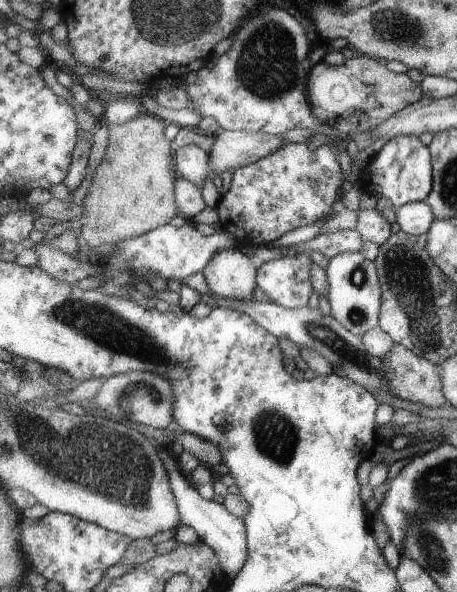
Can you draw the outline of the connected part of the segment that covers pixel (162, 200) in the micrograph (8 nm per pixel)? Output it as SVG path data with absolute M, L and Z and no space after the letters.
M140 109L136 116L133 116L128 122L122 124L110 124L109 123L109 136L108 145L105 150L105 155L101 163L97 166L96 172L92 176L91 187L89 188L89 193L87 197L83 200L84 205L84 218L85 225L82 227L84 234L84 239L91 245L96 245L99 243L117 245L120 241L137 237L138 235L143 235L148 231L154 230L155 228L160 228L162 225L168 224L173 217L179 215L177 205L175 205L175 179L177 176L176 163L174 159L174 151L172 147L174 143L171 139L167 138L165 135L165 127L167 127L167 122L156 116L145 111L145 109Z

